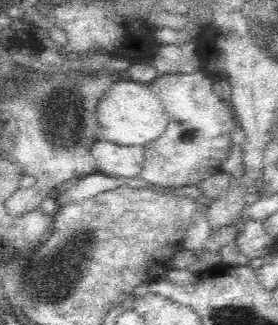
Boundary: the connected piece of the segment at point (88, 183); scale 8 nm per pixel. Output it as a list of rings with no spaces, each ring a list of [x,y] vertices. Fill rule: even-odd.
[[[98,171],[96,174],[80,177],[74,181],[74,185],[66,190],[59,189],[54,193],[60,207],[70,204],[70,201],[81,201],[90,198],[99,192],[120,186],[117,176],[106,176]]]

